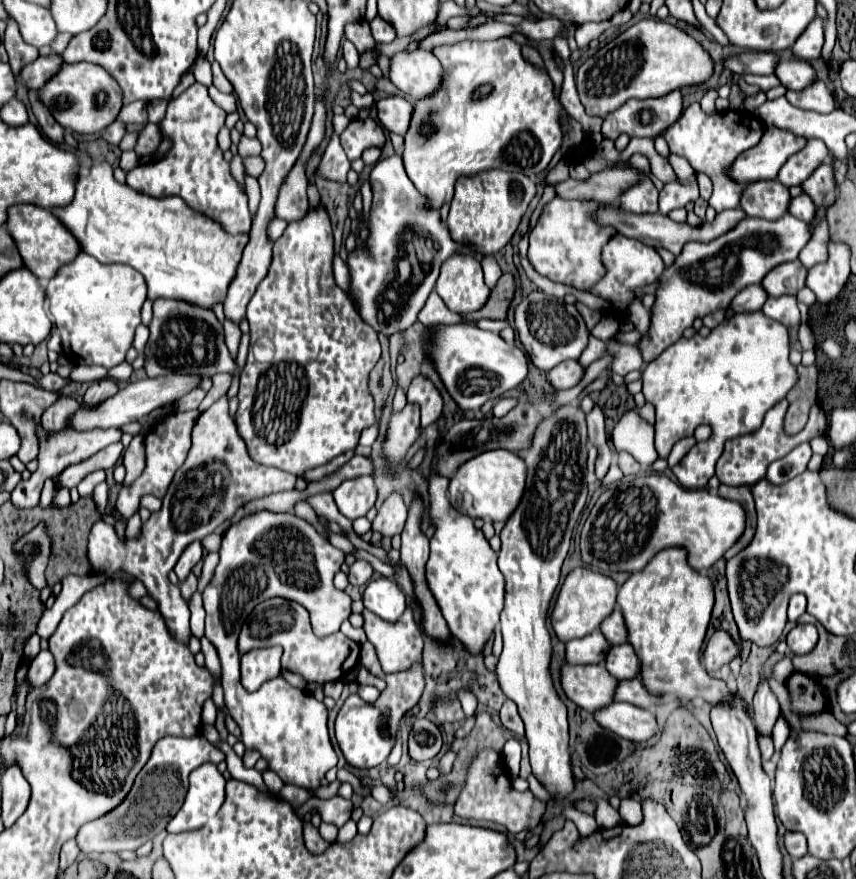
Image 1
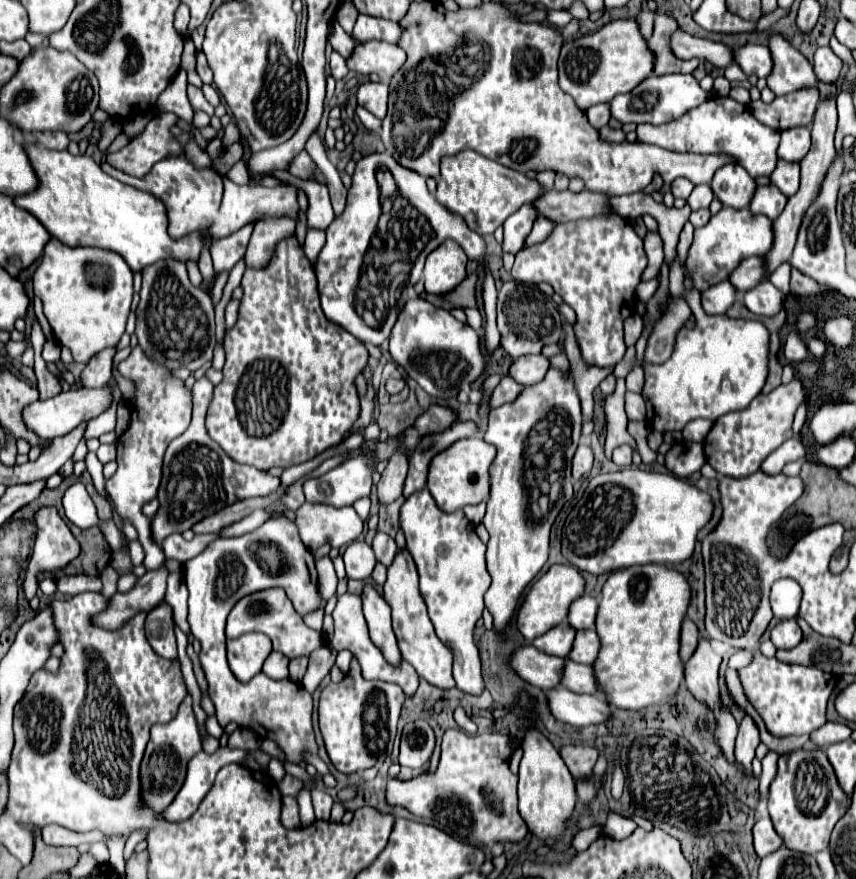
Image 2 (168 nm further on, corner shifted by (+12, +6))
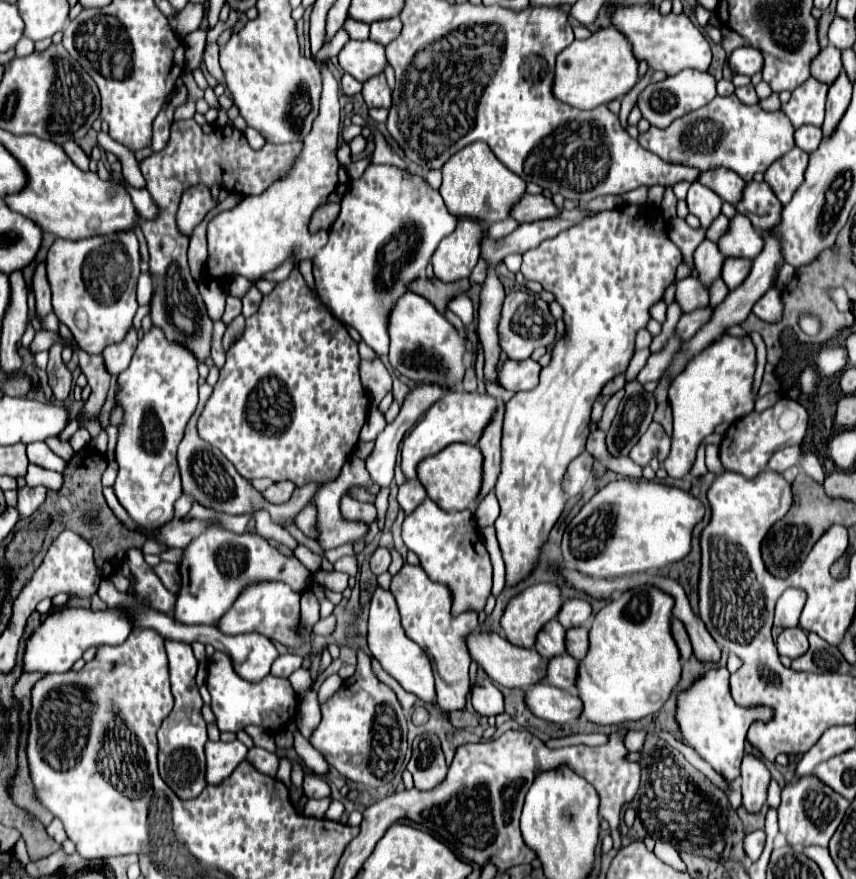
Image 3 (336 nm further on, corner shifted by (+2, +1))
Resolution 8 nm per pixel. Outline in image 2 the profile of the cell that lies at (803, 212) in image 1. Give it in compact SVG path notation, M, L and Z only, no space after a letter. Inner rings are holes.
M767 185L767 187L759 187L749 209L753 213L763 213L771 219L777 219L783 209L787 205L787 197L783 193L779 193L779 189L775 185Z

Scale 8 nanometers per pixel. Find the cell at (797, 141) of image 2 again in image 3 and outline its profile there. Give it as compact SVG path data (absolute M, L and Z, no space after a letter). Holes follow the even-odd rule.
M803 124L801 128L795 130L795 144L797 144L801 150L805 150L807 154L813 152L813 150L817 150L821 138L823 138L821 128L811 126L811 124Z

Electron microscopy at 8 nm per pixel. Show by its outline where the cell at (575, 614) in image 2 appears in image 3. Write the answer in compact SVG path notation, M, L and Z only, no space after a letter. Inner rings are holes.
M583 598L565 600L559 614L557 614L557 620L565 628L583 626L583 624L589 622L589 618L591 618L591 604L587 600L583 600Z

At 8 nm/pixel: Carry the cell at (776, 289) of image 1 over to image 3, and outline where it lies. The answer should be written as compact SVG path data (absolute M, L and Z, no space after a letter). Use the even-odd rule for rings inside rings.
M725 258L721 268L721 278L729 290L735 290L747 278L749 266L751 266L751 260L747 258Z

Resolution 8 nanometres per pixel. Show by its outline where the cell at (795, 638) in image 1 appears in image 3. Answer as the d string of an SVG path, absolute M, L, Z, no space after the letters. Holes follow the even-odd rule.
M799 626L783 630L783 632L779 634L779 638L777 638L777 650L779 650L781 656L799 658L801 654L805 654L807 648L809 648L809 644L807 644L807 634L805 634L805 630L801 630Z

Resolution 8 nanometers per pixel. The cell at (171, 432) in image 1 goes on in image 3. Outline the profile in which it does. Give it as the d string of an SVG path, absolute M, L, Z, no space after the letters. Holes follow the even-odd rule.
M151 326L151 330L141 336L129 368L117 376L115 402L123 408L123 420L119 424L119 434L117 434L115 460L119 464L119 472L117 472L113 490L115 490L119 504L127 510L127 514L139 526L157 528L157 526L163 526L165 522L169 522L173 518L173 504L183 492L175 454L177 454L177 446L183 438L185 422L189 422L189 418L197 406L197 378L199 378L197 364L199 362L197 362L195 354L187 346L169 342L161 328Z

